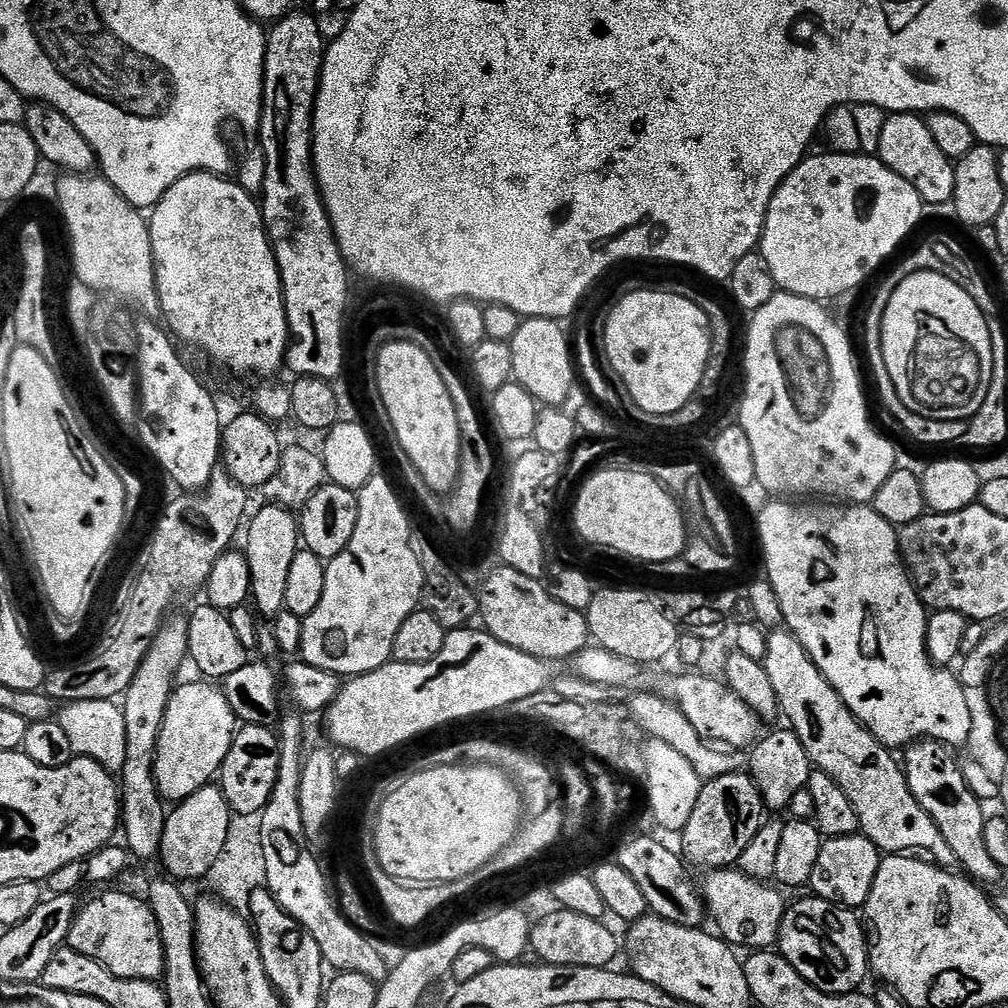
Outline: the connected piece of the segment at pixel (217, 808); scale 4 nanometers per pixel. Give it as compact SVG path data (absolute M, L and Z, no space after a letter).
M215 783L190 794L190 798L179 801L173 808L176 809L173 812L171 809L164 818L159 863L164 863L165 870L169 872L165 873L173 881L203 881L226 845L230 822L234 815L232 808Z

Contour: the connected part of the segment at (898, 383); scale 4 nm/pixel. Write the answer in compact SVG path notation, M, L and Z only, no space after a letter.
M937 272L910 274L910 278L901 282L898 290L894 290L894 294L890 294L886 314L881 318L881 350L885 356L886 370L890 370L890 378L894 382L894 390L898 390L898 398L902 398L904 405L914 414L925 416L931 420L962 420L967 422L974 414L978 414L978 410L982 410L982 402L986 402L986 394L990 390L990 378L994 370L992 339L986 318L982 314L982 310L978 310L978 302L974 302L974 298L970 298L970 294L966 290L962 290L962 286L958 286L958 282L950 282L950 278Z

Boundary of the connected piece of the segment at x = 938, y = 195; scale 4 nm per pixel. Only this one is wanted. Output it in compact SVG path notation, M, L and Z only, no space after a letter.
M898 112L887 117L882 128L881 142L878 143L878 159L894 174L906 178L914 190L924 199L925 205L951 205L954 194L954 174L956 165L934 143L928 129L928 121L923 115L911 112Z

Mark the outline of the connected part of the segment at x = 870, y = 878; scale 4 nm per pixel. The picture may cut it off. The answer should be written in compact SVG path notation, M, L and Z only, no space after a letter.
M863 834L825 839L822 850L818 850L818 862L814 866L810 885L811 895L846 909L863 909L865 902L870 898L870 890L874 886L881 859L880 849Z

